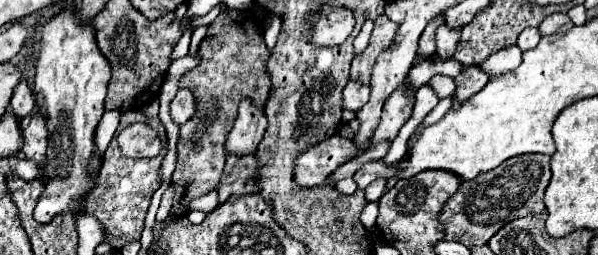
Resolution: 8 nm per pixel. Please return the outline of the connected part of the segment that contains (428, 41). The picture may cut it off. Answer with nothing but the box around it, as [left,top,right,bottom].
[417,16,445,60]

